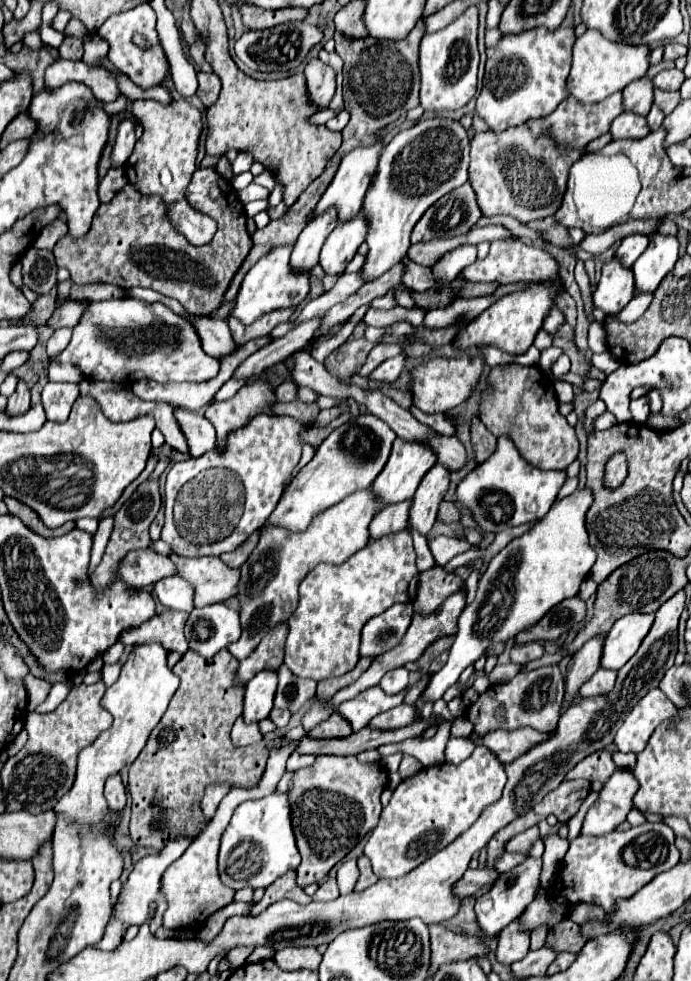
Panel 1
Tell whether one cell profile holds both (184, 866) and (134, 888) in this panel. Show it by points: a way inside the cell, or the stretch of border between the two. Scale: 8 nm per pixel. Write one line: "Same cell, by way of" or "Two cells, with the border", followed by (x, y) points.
Two cells, with the border (162, 926), (166, 901), (160, 892), (160, 882), (164, 870), (187, 850), (192, 840)

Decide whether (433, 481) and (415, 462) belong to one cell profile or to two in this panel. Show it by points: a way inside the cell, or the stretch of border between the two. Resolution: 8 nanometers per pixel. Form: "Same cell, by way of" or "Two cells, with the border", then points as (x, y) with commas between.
Two cells, with the border (410, 500), (413, 498), (425, 473), (436, 463)

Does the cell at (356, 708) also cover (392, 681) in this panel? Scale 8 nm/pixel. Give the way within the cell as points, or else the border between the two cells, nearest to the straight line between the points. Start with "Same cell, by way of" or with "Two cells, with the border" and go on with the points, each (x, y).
Two cells, with the border (379, 684), (379, 687), (381, 687), (381, 689), (383, 689), (383, 691), (385, 691), (385, 693), (388, 694), (400, 693), (409, 685)

